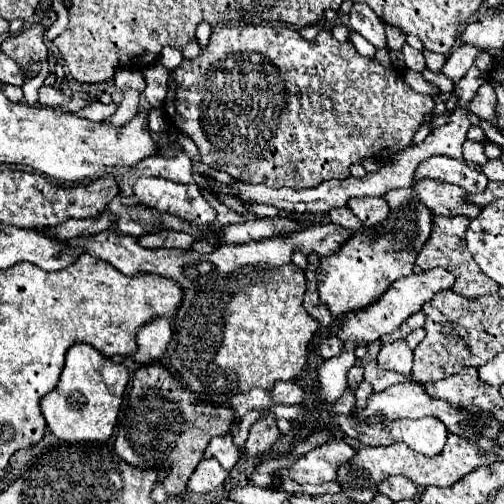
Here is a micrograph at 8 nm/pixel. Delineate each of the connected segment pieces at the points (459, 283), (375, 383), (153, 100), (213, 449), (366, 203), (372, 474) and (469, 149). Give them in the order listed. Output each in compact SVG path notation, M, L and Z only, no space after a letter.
M434 215L434 219L432 219L432 233L430 233L426 245L422 247L422 251L418 253L416 265L420 265L422 269L432 269L432 267L448 269L456 277L456 283L454 283L452 291L458 293L458 295L480 297L480 295L486 295L486 293L496 293L498 285L476 265L472 253L466 247L464 233L466 233L468 223L470 223L470 219L462 217L462 215L456 215L456 217Z
M368 361L364 365L364 381L372 385L372 393L380 393L382 389L390 387L390 385L398 385L402 381L410 381L412 377L402 377L394 371L388 371L388 369L380 369L374 361Z
M158 63L158 65L150 65L148 69L144 69L142 75L146 79L146 89L144 89L146 101L154 109L162 109L164 107L166 93L168 93L168 77L170 77L170 71L162 63Z
M226 433L226 435L220 435L220 437L214 437L204 453L206 459L216 459L224 469L232 469L240 457L240 451L238 447L232 443L232 435Z
M356 197L346 203L352 213L362 221L362 225L380 225L388 219L390 207L384 201L384 197Z
M448 435L446 447L442 449L442 453L438 453L434 457L424 457L424 455L408 449L408 445L400 445L400 443L394 443L388 447L360 447L356 451L356 457L352 457L352 461L338 467L336 483L342 487L342 491L348 495L348 499L352 499L356 503L366 503L366 501L372 501L372 497L378 493L378 485L384 479L388 479L390 475L404 475L420 487L428 487L428 485L450 487L460 477L474 471L476 467L492 465L494 461L496 461L494 453L490 453L490 455L482 453L476 445L472 445L470 441L466 441L464 437L458 437L458 435Z
M468 139L468 141L464 143L464 161L474 161L474 163L484 165L484 163L488 161L488 157L484 155L484 145Z

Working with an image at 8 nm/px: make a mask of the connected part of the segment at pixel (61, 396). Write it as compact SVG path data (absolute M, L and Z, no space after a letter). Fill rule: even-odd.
M76 343L66 353L66 365L54 391L42 397L40 407L48 429L62 441L108 441L112 437L122 397L130 373L122 363L116 363L96 351L92 345Z

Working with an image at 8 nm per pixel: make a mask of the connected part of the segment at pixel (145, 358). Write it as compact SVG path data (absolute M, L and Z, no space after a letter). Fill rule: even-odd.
M154 319L138 331L138 351L134 353L134 361L138 365L156 363L164 353L172 339L172 327L168 319Z

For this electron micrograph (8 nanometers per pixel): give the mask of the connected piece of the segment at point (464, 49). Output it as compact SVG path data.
M460 45L460 47L456 47L456 49L450 53L448 61L444 63L442 73L444 73L450 81L458 83L458 81L466 75L466 71L474 65L474 59L476 59L478 53L480 53L480 49L476 49L474 45Z

